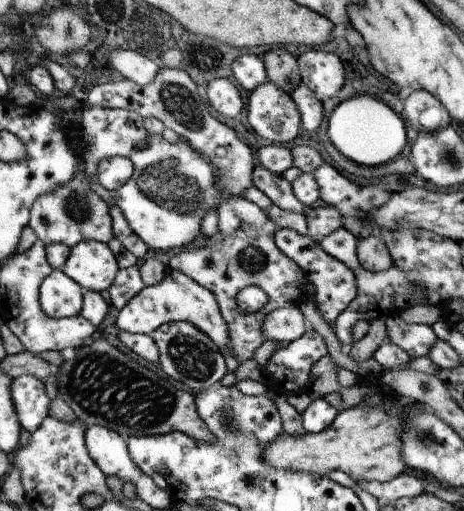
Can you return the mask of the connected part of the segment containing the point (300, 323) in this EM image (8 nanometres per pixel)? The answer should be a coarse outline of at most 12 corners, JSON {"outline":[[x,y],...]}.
{"outline":[[296,306],[264,317],[266,340],[287,344],[309,324]]}

